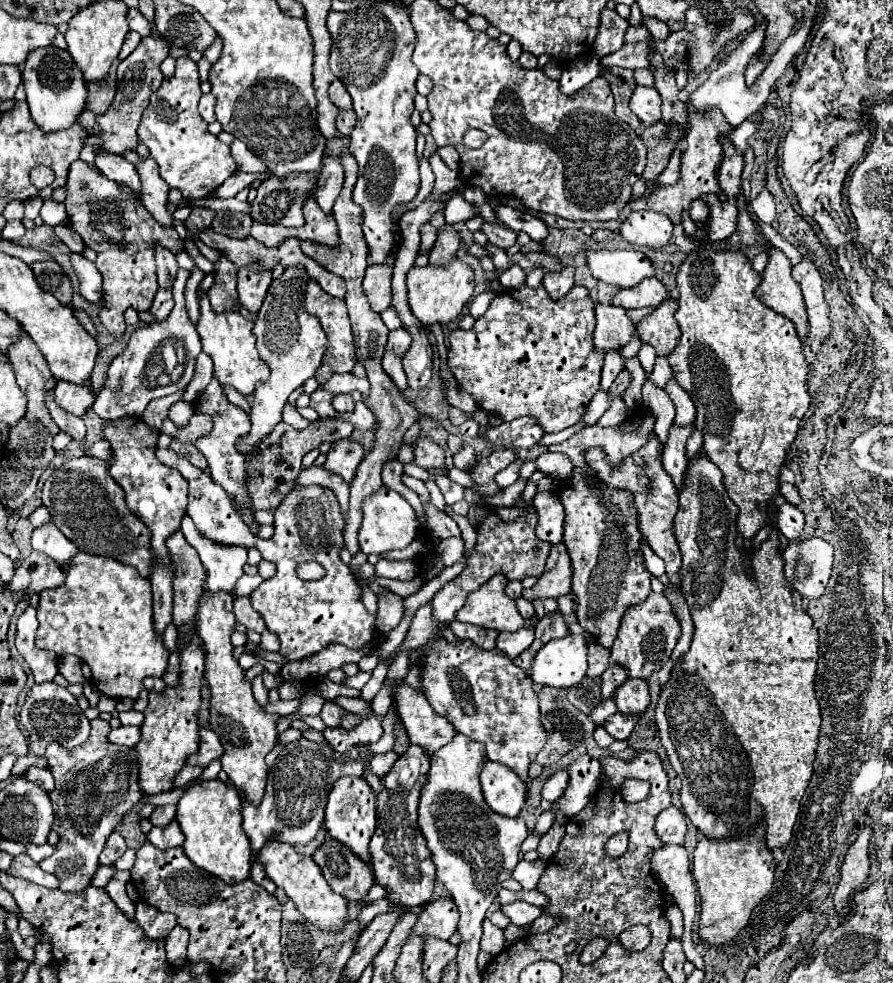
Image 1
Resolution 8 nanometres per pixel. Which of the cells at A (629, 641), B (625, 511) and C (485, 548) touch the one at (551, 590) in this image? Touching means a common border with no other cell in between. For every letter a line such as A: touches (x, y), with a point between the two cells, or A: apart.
A: apart
B: touches (570, 566)
C: touches (545, 562)

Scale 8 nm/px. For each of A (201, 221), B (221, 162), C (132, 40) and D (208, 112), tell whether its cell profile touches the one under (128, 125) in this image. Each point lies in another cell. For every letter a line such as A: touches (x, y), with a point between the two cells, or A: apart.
A: apart
B: touches (144, 109)
C: touches (133, 50)
D: apart

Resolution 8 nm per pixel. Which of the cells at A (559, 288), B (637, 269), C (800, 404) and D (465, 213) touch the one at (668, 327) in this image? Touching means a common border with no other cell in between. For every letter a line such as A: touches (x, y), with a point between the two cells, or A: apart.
A: apart
B: apart
C: touches (677, 323)
D: apart

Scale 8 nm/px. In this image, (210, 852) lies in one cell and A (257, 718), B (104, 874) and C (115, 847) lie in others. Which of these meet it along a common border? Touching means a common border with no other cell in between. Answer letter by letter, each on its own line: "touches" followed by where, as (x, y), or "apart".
A: touches (237, 789)
B: apart
C: apart

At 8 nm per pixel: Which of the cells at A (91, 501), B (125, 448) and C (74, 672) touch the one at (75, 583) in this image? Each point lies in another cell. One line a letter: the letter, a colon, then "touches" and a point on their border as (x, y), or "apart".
A: touches (116, 560)
B: touches (152, 608)
C: touches (73, 654)

